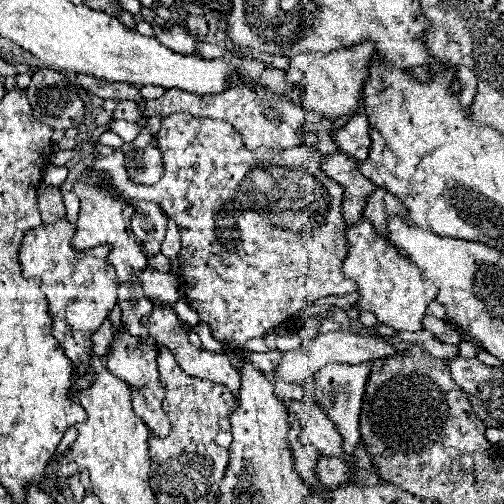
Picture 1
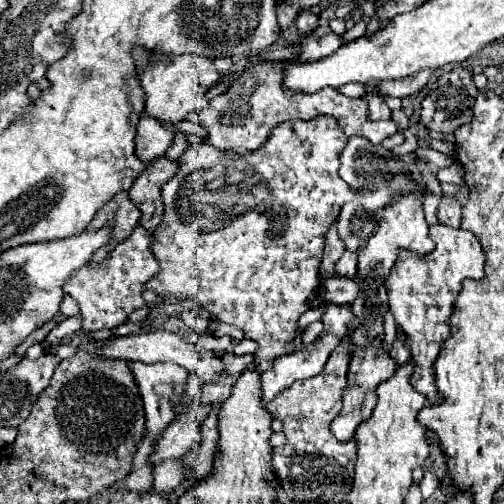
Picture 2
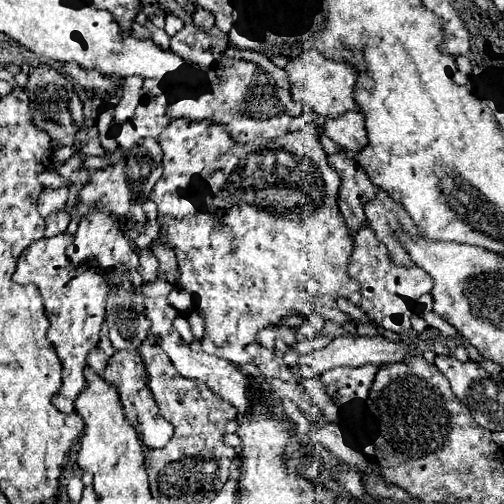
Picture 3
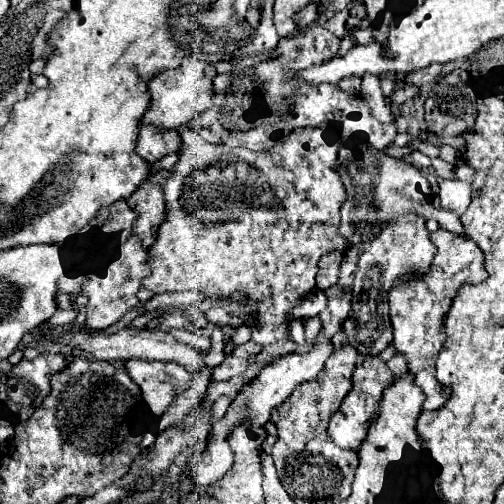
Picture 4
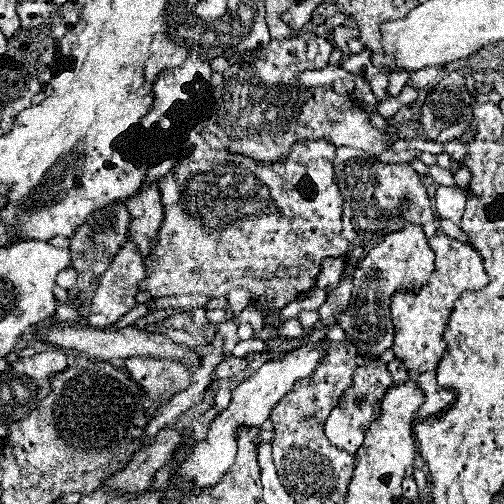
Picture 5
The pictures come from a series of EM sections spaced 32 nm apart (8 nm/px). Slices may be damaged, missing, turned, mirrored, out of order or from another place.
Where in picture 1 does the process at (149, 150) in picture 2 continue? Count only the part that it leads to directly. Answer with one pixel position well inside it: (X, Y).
(352, 140)

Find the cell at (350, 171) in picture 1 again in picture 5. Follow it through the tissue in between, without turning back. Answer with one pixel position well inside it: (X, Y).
(146, 206)

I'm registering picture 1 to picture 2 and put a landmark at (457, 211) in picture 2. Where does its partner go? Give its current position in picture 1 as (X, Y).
(46, 211)

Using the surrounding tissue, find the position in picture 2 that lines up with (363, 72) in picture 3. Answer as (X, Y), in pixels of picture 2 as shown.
(137, 79)

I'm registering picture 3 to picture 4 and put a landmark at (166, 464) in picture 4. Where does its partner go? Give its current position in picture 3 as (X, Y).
(347, 464)

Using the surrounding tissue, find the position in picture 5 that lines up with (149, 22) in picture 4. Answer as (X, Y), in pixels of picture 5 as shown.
(152, 20)

